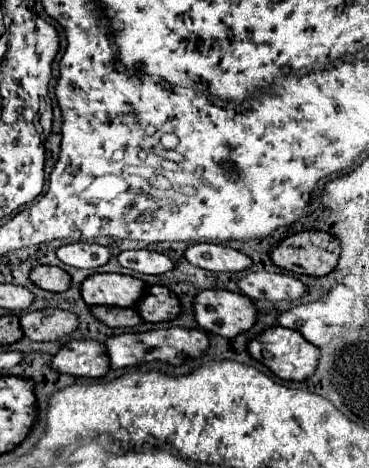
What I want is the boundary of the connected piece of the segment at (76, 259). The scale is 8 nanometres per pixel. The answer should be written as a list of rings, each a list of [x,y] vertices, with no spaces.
[[[72,243],[56,251],[58,259],[70,267],[78,269],[96,269],[110,259],[110,251],[96,243]]]

